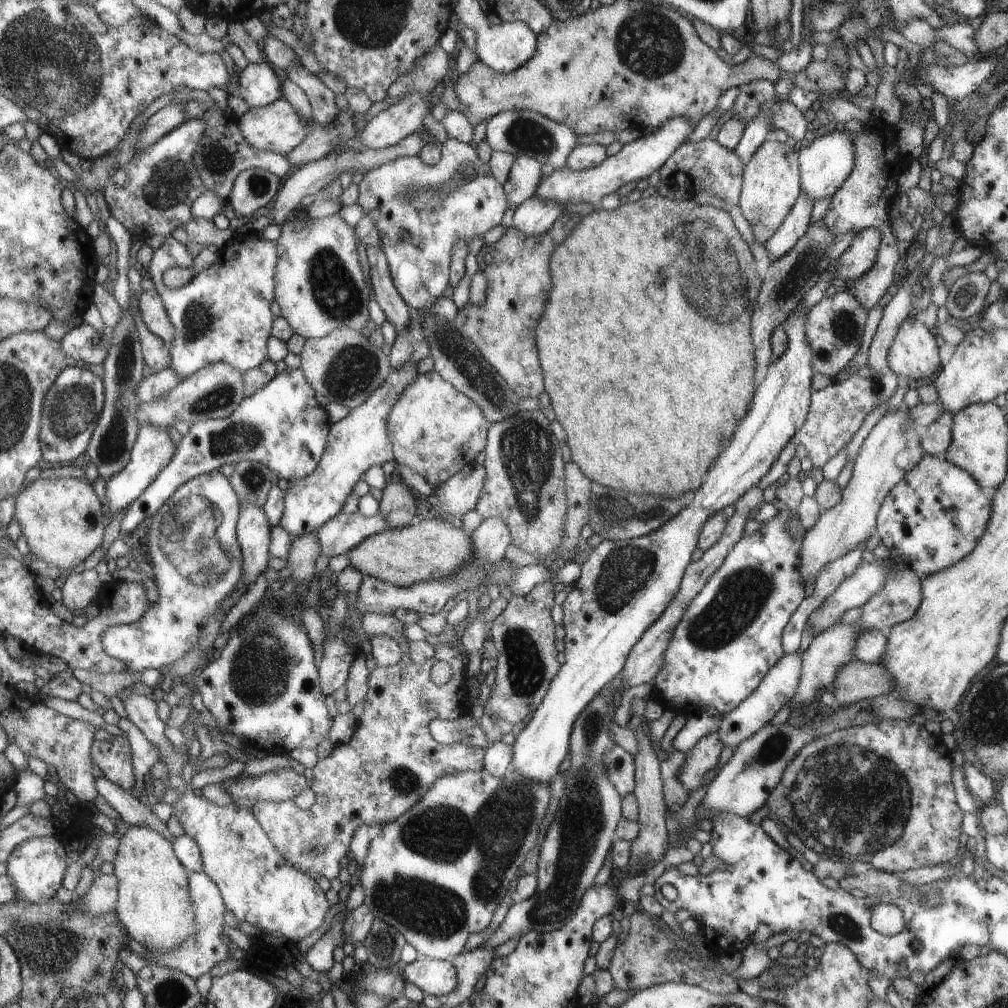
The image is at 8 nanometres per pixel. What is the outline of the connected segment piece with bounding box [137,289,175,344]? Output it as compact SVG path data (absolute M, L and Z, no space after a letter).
M156 289L142 291L138 296L139 310L147 329L166 344L174 340L174 323L164 310L163 298Z

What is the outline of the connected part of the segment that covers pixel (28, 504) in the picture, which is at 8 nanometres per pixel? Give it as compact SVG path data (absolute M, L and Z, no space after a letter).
M40 477L18 495L17 518L28 538L31 555L61 570L80 569L104 544L106 514L98 492L86 478L45 479Z

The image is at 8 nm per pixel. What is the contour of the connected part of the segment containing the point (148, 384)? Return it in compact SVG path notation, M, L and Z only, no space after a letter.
M172 367L145 378L137 388L137 395L142 403L151 403L165 397L185 378Z

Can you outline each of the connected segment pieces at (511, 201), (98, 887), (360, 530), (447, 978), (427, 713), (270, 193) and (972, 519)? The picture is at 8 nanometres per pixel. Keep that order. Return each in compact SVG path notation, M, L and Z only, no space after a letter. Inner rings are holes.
M515 157L510 176L503 183L508 193L508 207L518 206L535 194L537 186L543 179L541 164L530 157Z
M102 875L95 880L92 890L84 896L85 910L95 915L103 915L116 910L119 901L119 878L113 875Z
M342 510L316 532L321 554L332 558L350 552L369 536L386 529L388 529L387 520L380 512L367 517L362 516L359 511L345 513Z
M419 957L412 963L400 965L408 982L419 986L425 995L443 998L458 985L458 971L451 960Z
M435 644L435 656L431 662L415 663L409 656L403 655L395 664L389 667L376 665L368 675L369 689L365 698L365 709L356 724L353 737L343 747L334 747L331 754L319 759L313 768L313 779L310 788L315 792L315 801L308 810L300 808L294 800L282 802L257 802L252 808L258 822L268 835L272 835L272 842L276 842L276 850L284 854L284 860L298 870L311 875L312 878L320 875L330 880L338 877L340 859L347 856L350 850L352 837L360 825L387 824L395 821L402 814L408 812L425 796L436 780L444 775L459 773L466 769L480 770L483 768L483 757L486 750L472 746L465 742L443 745L434 740L429 729L432 719L457 719L460 714L470 712L469 691L464 682L464 668L466 657L457 649L445 644ZM438 661L446 661L452 668L450 680L443 685L432 682L432 666Z
M256 167L246 169L235 178L234 188L227 200L236 216L254 217L258 208L266 206L270 200L275 200L282 182L283 180L270 171Z
M924 455L894 488L879 512L877 535L891 552L890 558L901 567L908 567L924 576L939 573L960 562L979 544L991 520L991 502L979 482L962 467L933 455Z

